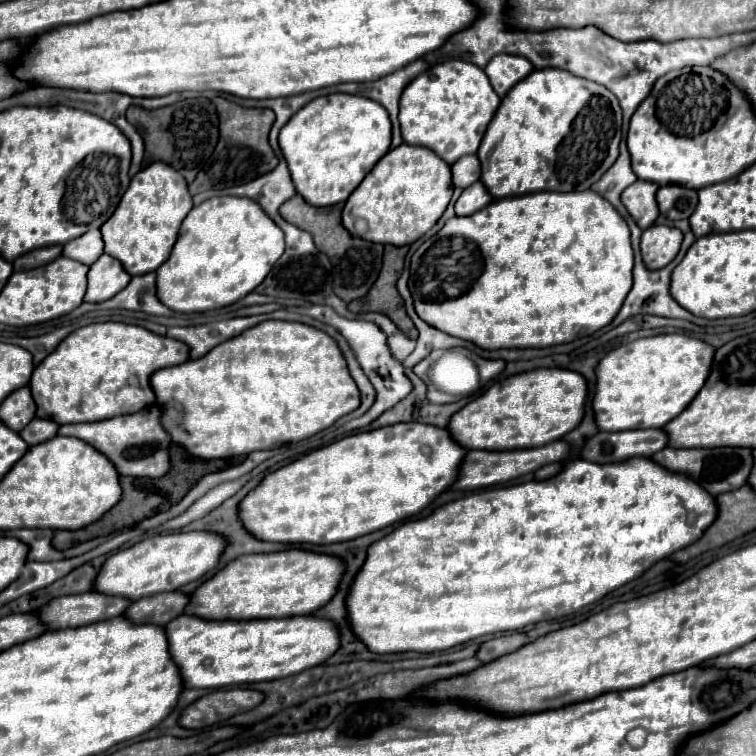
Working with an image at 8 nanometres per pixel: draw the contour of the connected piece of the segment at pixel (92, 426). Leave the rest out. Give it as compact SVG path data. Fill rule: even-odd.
M152 404L146 406L140 412L126 414L126 416L116 416L100 422L84 422L84 424L62 424L58 428L60 436L74 436L80 438L88 444L92 444L96 450L106 454L118 472L122 476L136 476L136 478L162 478L164 474L170 472L170 446L172 438L164 430L160 422L160 406Z

